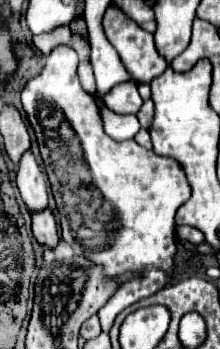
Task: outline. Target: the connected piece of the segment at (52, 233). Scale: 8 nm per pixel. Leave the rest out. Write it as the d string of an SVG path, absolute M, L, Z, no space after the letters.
M49 207L33 213L33 235L45 247L57 247L57 243L59 243L57 223L55 223L55 217Z

